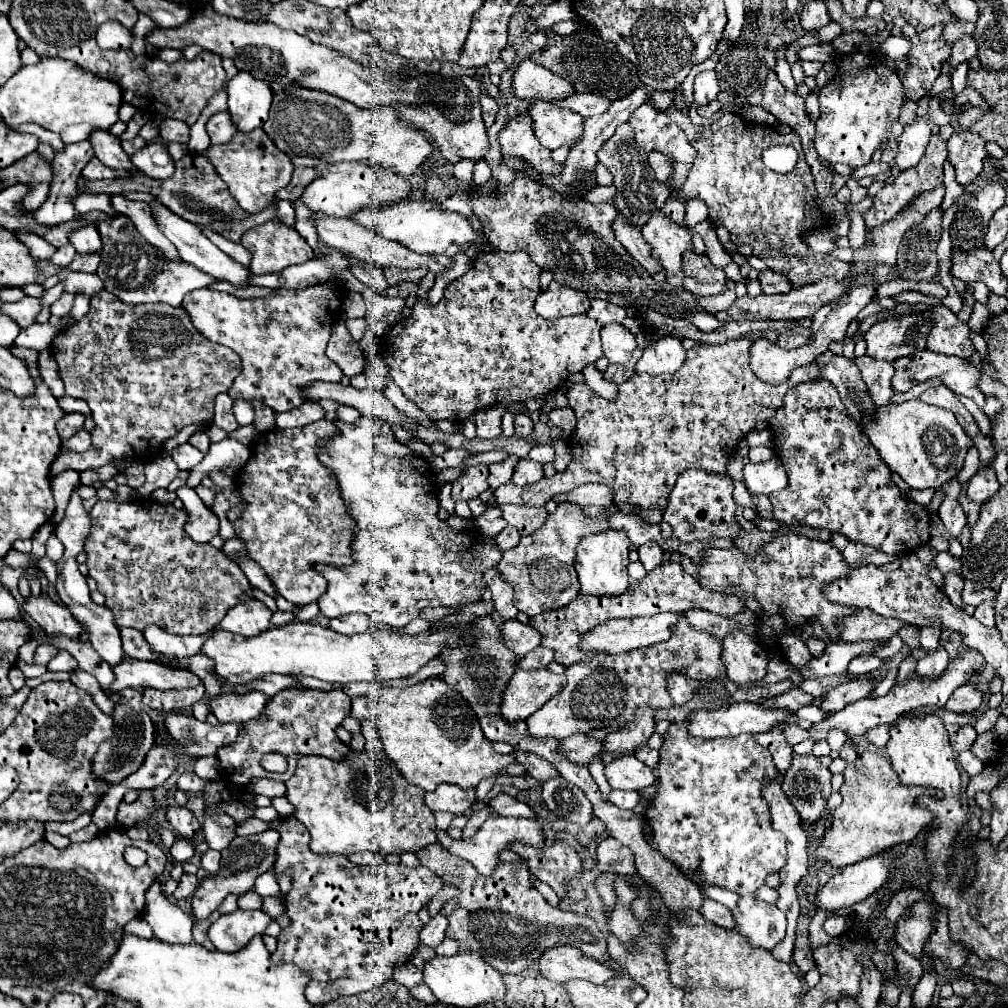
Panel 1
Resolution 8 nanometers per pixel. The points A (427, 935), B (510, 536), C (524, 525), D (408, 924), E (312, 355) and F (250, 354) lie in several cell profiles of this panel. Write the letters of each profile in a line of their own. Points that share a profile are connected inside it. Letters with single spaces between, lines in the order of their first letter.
A
B
C
D
E F

